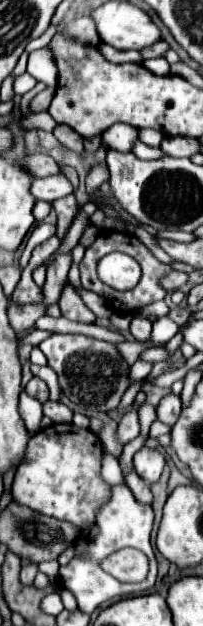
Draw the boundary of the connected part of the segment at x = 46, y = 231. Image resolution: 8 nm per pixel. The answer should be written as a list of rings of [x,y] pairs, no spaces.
[[[39,223],[39,225],[31,231],[31,235],[29,235],[27,243],[25,243],[25,249],[23,249],[23,253],[21,253],[19,265],[21,265],[21,267],[25,267],[25,265],[27,265],[27,261],[29,261],[29,257],[31,257],[31,251],[33,251],[39,243],[47,241],[47,239],[49,239],[49,237],[53,237],[53,235],[55,235],[55,225]]]

